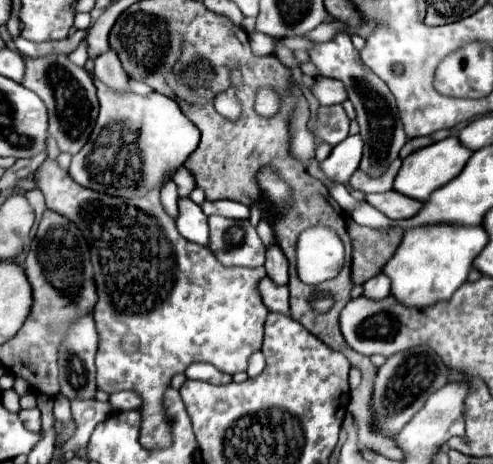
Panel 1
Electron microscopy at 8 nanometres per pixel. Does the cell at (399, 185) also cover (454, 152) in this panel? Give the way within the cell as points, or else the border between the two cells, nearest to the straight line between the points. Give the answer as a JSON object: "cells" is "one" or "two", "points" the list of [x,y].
{"cells":"one","points":[[407,183]]}

